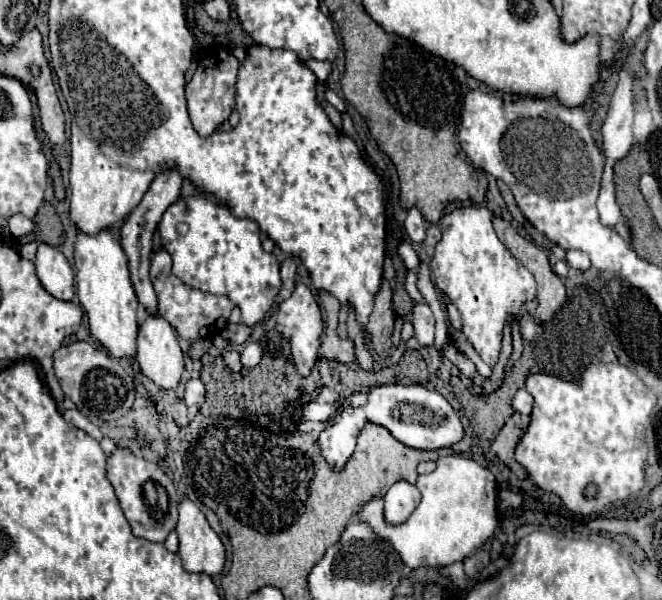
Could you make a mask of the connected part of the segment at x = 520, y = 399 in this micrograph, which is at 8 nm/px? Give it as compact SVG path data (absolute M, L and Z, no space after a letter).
M526 388L518 390L516 396L514 396L514 400L512 400L512 406L514 406L514 410L518 410L520 414L530 414L530 412L532 412L532 406L534 406L532 394L530 394Z

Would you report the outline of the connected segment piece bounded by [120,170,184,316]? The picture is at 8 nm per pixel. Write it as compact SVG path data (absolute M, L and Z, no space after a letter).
M166 170L162 174L158 174L150 186L150 190L146 192L146 196L142 198L142 202L138 204L138 208L128 216L128 220L124 222L124 226L120 228L120 244L122 244L122 250L128 258L128 270L130 270L130 280L132 280L132 286L136 290L136 296L138 296L138 302L140 306L144 308L144 312L148 316L156 316L158 314L158 300L156 300L156 292L152 288L152 282L150 282L150 276L148 276L148 270L150 270L150 254L152 254L152 234L158 226L158 222L162 220L162 214L166 212L166 208L176 202L178 194L180 194L180 188L182 188L182 182L184 178L176 172L176 170Z

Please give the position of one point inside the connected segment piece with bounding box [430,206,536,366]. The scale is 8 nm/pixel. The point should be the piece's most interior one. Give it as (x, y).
(474, 270)

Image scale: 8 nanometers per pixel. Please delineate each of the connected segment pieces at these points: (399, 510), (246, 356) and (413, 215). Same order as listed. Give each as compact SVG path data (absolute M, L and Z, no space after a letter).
M404 480L396 482L384 496L384 520L388 520L388 524L404 524L420 504L420 498L422 496L414 484Z
M250 342L244 350L242 350L242 364L244 368L254 368L263 357L263 351L258 342Z
M410 208L408 210L408 218L406 218L406 232L410 234L410 238L414 242L422 242L426 236L426 220L422 218L418 208Z

